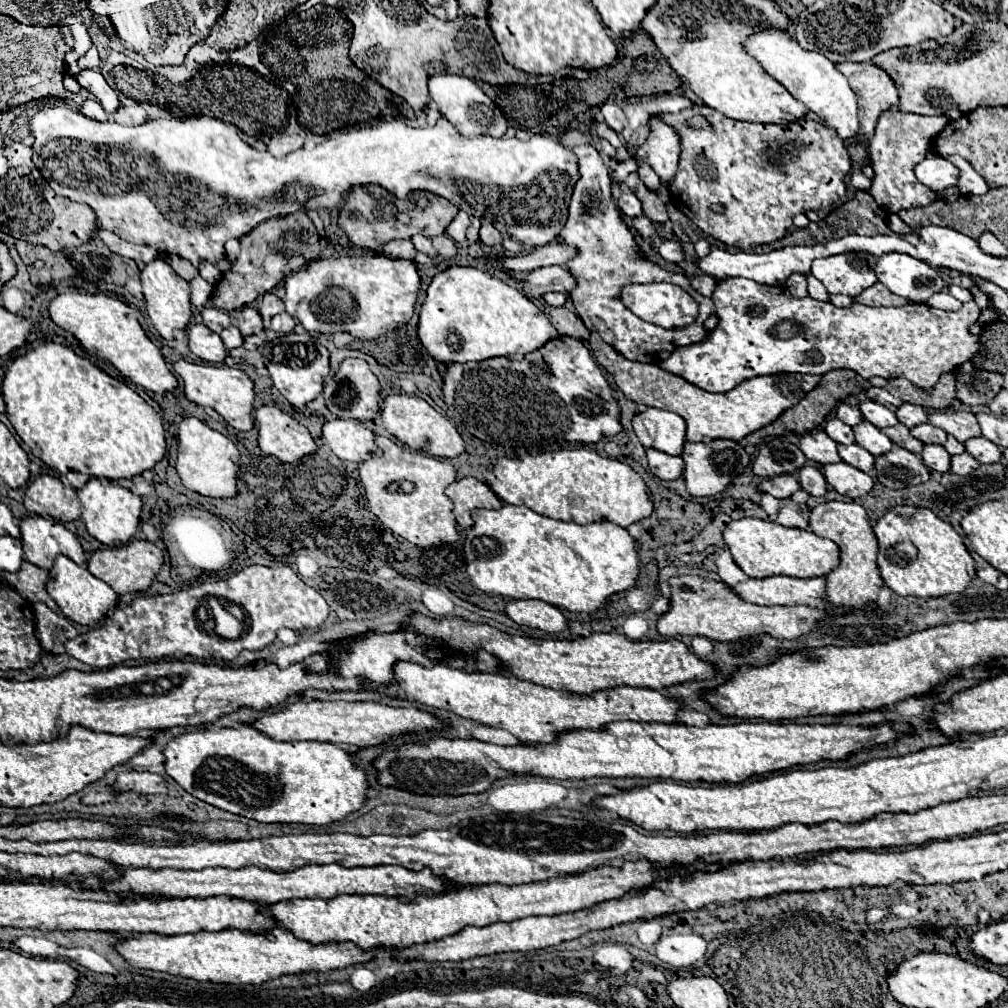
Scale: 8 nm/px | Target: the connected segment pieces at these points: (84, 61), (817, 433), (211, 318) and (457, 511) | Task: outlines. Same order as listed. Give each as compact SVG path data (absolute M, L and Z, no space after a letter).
M91 46L89 52L79 60L79 66L81 66L83 70L99 68L99 64L101 64L101 60L99 60L99 54L97 54L97 48L95 48L95 46Z
M815 428L815 430L807 432L805 436L801 436L799 448L807 456L807 460L813 460L817 464L841 462L841 456L837 452L837 444L821 428Z
M207 306L207 308L203 308L201 310L201 318L203 318L203 324L207 326L207 328L211 328L213 332L221 332L221 330L225 330L225 328L229 328L231 326L231 318L223 312L223 310L219 310L219 308L215 308L215 306Z
M471 476L449 484L445 488L445 494L453 500L453 514L463 528L473 526L471 510L475 510L475 508L497 510L503 506L499 496L495 496L495 492L487 484L479 482L477 478L471 478Z

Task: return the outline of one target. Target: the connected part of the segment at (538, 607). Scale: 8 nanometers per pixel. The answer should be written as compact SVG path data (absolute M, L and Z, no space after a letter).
M511 600L507 604L507 616L517 624L539 628L549 634L569 630L569 622L563 612L543 600Z

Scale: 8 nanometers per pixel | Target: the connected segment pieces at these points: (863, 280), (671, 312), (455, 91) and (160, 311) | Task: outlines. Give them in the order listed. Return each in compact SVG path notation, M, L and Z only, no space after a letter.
M837 254L815 260L811 274L823 282L829 294L857 296L877 282L875 276L877 258L863 254Z
M667 282L629 284L623 288L623 304L639 318L669 330L697 320L697 302L681 286Z
M439 74L429 78L429 94L437 102L441 114L463 134L463 136L479 136L487 134L493 138L501 138L507 130L507 120L495 102L477 86L475 80L457 74Z
M153 260L141 270L141 284L147 304L147 314L151 324L163 338L173 338L173 330L183 330L191 320L191 304L189 304L189 284L165 260Z

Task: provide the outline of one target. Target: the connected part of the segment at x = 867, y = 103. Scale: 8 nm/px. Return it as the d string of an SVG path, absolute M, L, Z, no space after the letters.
M865 62L837 64L837 70L849 78L851 90L859 100L859 122L861 134L873 134L879 116L899 102L897 88L885 70Z

